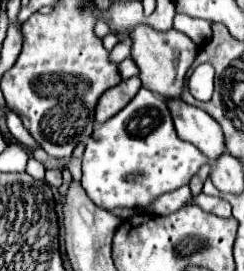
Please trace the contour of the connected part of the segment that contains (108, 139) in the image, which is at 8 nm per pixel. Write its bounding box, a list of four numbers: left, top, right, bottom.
[82,89,210,209]

